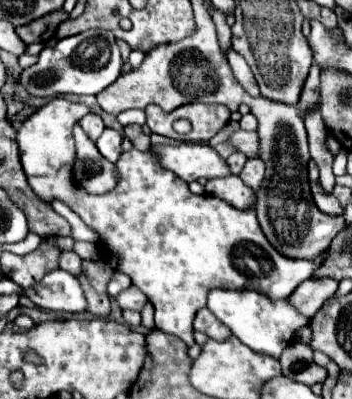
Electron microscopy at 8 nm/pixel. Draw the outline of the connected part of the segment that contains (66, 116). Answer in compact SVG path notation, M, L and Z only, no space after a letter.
M63 97L51 99L49 103L35 109L19 127L17 143L23 169L27 173L27 181L33 191L43 199L61 199L67 203L89 227L93 227L99 237L101 245L107 251L113 251L119 257L119 271L127 273L135 287L139 287L155 305L155 327L181 337L187 345L193 345L193 319L195 313L205 307L207 293L213 287L221 289L259 289L259 293L267 295L269 299L285 299L289 297L295 287L309 279L313 271L325 263L327 251L319 257L311 259L291 259L277 249L263 237L263 231L257 223L255 209L239 211L229 203L215 199L211 195L193 195L185 181L175 177L175 173L163 169L147 151L131 149L121 153L117 161L119 169L119 183L111 193L105 195L87 195L75 189L71 179L71 169L75 161L75 141L73 141L73 125L91 111L87 105L71 103Z

